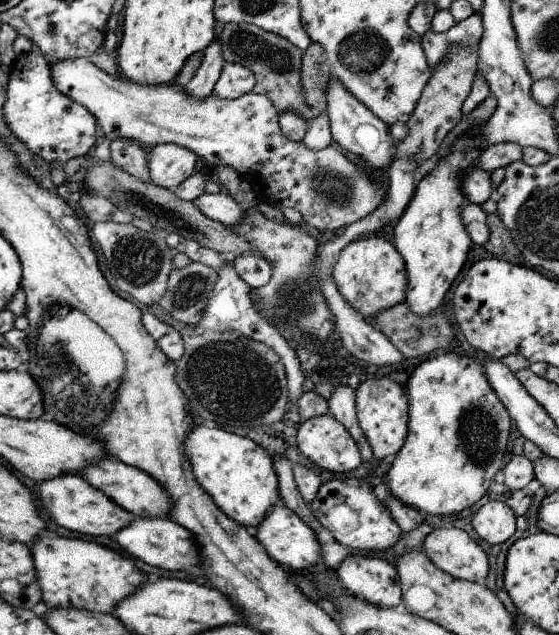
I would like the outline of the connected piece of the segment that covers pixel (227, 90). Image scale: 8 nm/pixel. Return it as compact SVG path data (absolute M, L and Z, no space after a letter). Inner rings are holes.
M226 63L218 78L213 93L221 98L233 100L252 92L256 85L256 75L244 64Z

